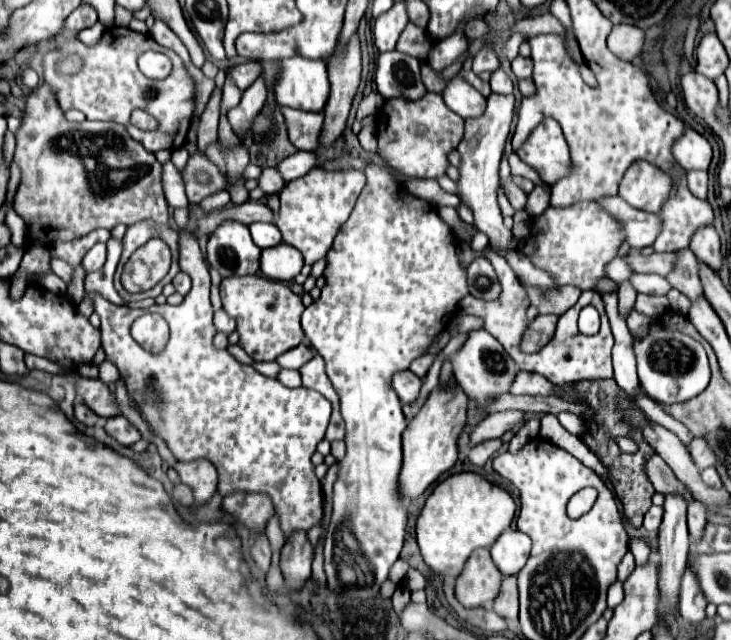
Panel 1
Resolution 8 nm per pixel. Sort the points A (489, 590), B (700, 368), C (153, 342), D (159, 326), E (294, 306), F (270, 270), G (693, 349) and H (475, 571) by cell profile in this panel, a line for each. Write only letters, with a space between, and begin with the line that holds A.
A H
B G
C D
E
F

